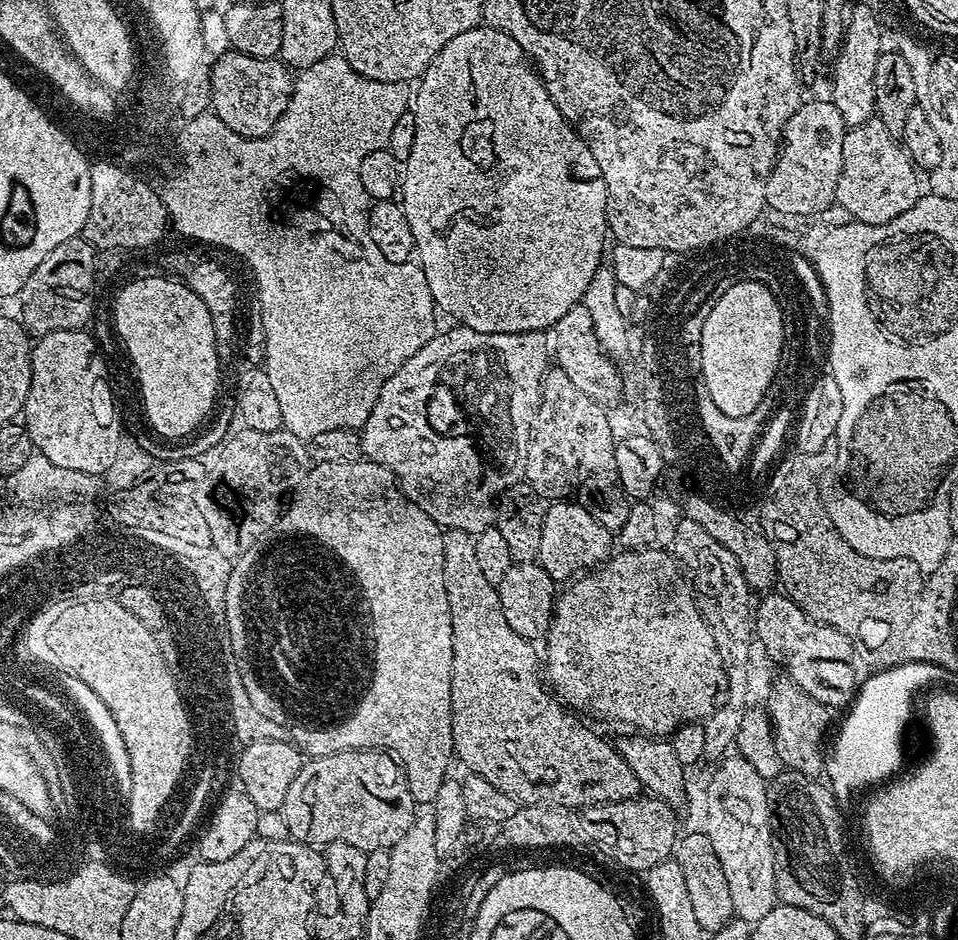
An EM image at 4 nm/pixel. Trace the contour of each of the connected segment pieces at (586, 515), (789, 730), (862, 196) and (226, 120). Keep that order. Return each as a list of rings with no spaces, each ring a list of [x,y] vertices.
[[[552,502],[546,507],[546,518],[542,522],[542,546],[538,562],[557,582],[568,582],[609,559],[613,533],[594,514],[590,514],[583,503]]]
[[[781,678],[772,684],[766,711],[772,722],[774,744],[781,765],[790,772],[801,772],[813,778],[819,777],[826,768],[824,739],[828,736],[828,727],[832,724],[833,716],[829,708],[810,698],[793,680]]]
[[[873,118],[864,124],[851,125],[845,131],[842,142],[842,168],[836,186],[835,203],[841,204],[852,215],[849,217],[853,221],[861,224],[885,224],[898,218],[898,214],[906,214],[910,206],[920,201],[922,189],[916,181],[916,175],[918,175],[917,169],[909,160],[908,153],[897,143],[890,129],[882,126],[880,120]]]
[[[229,50],[211,61],[211,111],[234,134],[256,140],[265,136],[284,113],[292,96],[294,76],[279,59],[254,58]]]

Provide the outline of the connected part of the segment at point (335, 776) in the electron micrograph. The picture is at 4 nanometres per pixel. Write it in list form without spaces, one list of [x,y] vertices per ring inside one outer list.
[[[353,750],[305,759],[298,770],[298,778],[294,778],[290,790],[286,790],[282,811],[290,825],[290,837],[297,844],[327,846],[347,842],[349,846],[358,846],[358,850],[369,853],[383,848],[391,850],[398,838],[410,830],[418,815],[418,805],[414,794],[410,794],[410,782],[404,769],[395,756],[383,750]]]

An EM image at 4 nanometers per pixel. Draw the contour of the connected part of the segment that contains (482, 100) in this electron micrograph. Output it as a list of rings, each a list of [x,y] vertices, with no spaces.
[[[477,26],[466,30],[462,34],[458,34],[458,38],[450,38],[450,42],[446,42],[446,46],[442,46],[442,50],[438,50],[438,54],[432,59],[430,66],[424,71],[424,75],[420,77],[415,88],[414,113],[416,115],[416,129],[414,130],[413,149],[410,151],[407,163],[405,163],[402,168],[402,196],[404,192],[402,207],[406,214],[406,222],[410,222],[410,234],[414,234],[414,242],[416,243],[415,259],[418,261],[420,269],[426,274],[426,282],[430,286],[430,294],[432,295],[432,300],[436,303],[437,309],[439,309],[441,313],[449,312],[449,314],[456,319],[453,321],[459,322],[463,327],[473,328],[479,332],[485,332],[486,334],[544,332],[545,330],[551,329],[552,325],[558,322],[558,318],[562,318],[562,314],[566,314],[566,310],[570,310],[575,304],[581,303],[583,296],[586,294],[586,288],[590,284],[590,280],[593,278],[595,271],[602,265],[600,255],[604,252],[604,236],[606,240],[606,237],[609,235],[608,191],[604,185],[604,179],[600,176],[598,162],[594,162],[594,154],[590,154],[586,142],[576,132],[575,127],[564,121],[562,114],[558,110],[558,106],[554,106],[554,102],[548,97],[544,83],[541,82],[539,75],[534,71],[533,65],[526,59],[524,51],[518,46],[518,42],[514,42],[514,38],[510,38],[510,34],[500,32],[497,28]]]

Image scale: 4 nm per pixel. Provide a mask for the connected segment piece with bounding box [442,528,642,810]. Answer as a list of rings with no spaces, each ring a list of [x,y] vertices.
[[[450,528],[444,532],[444,553],[442,554],[442,574],[446,586],[446,602],[450,606],[450,622],[452,623],[452,669],[450,670],[450,706],[452,707],[452,747],[457,761],[468,767],[467,771],[474,776],[486,778],[497,790],[502,790],[509,798],[514,798],[517,805],[523,806],[536,803],[557,803],[575,810],[593,808],[603,804],[613,804],[623,800],[635,800],[641,795],[640,780],[626,766],[622,754],[611,743],[607,744],[600,736],[595,736],[579,715],[573,714],[549,689],[542,679],[542,664],[536,661],[536,652],[531,643],[523,640],[506,622],[506,614],[502,614],[502,602],[498,598],[496,586],[491,585],[482,575],[481,567],[477,566],[476,537],[471,531],[461,528]]]

